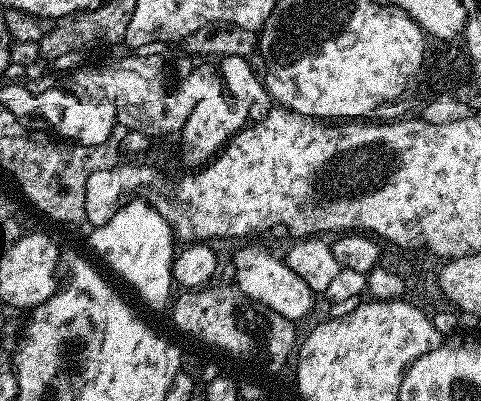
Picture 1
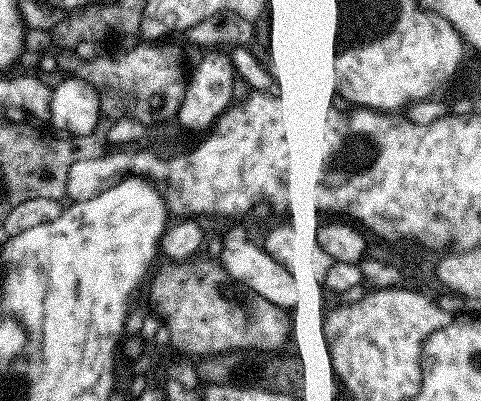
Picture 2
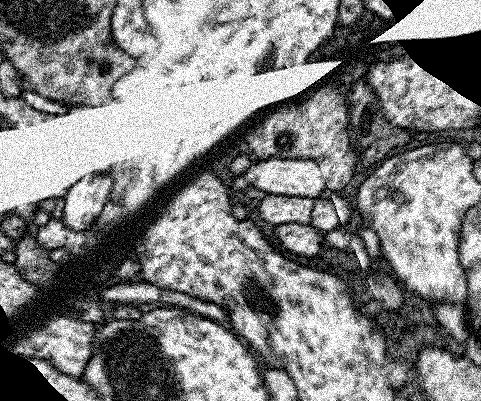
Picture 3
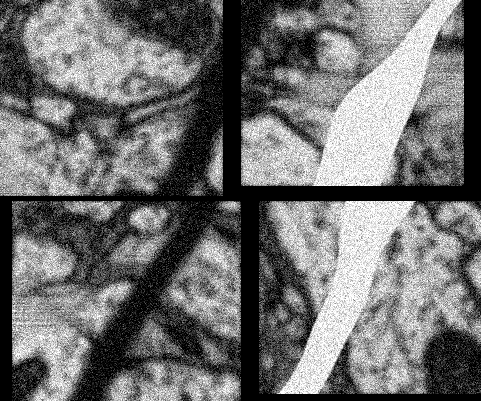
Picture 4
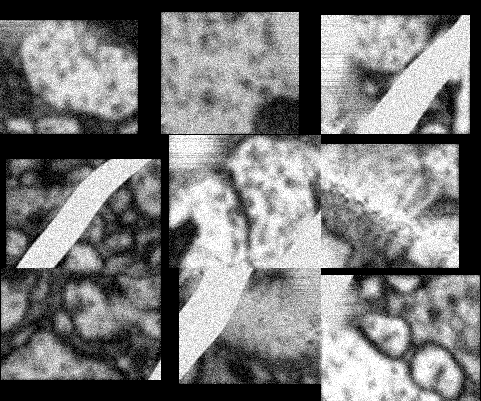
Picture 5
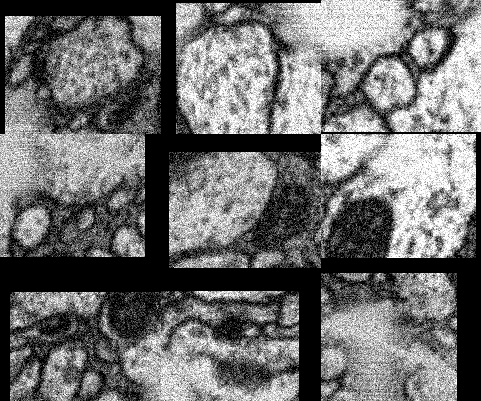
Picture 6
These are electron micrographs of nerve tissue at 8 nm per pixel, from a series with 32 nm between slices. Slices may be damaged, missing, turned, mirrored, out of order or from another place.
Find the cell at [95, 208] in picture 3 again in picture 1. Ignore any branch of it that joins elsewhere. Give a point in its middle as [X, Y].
[90, 118]

